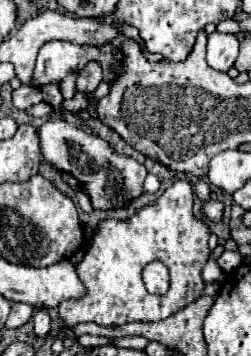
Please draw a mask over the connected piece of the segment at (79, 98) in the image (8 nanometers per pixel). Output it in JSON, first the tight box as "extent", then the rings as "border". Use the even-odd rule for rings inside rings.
{"extent":[64,93,88,111],"border":[[[76,93],[74,99],[64,101],[64,109],[76,111],[76,109],[88,109],[88,97],[84,93]]]}

